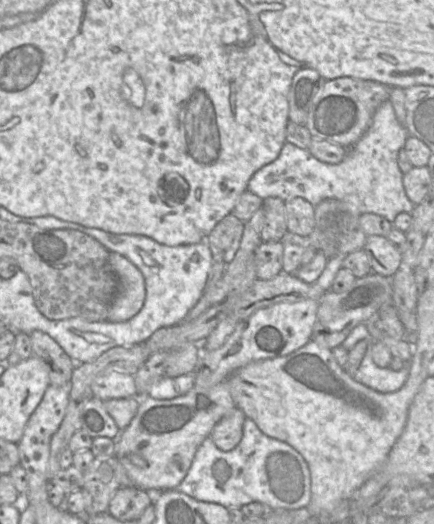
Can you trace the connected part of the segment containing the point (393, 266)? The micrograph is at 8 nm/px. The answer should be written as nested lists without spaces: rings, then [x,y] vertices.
[[[367,236],[363,250],[369,259],[372,272],[388,278],[396,273],[402,262],[402,254],[383,236]]]

